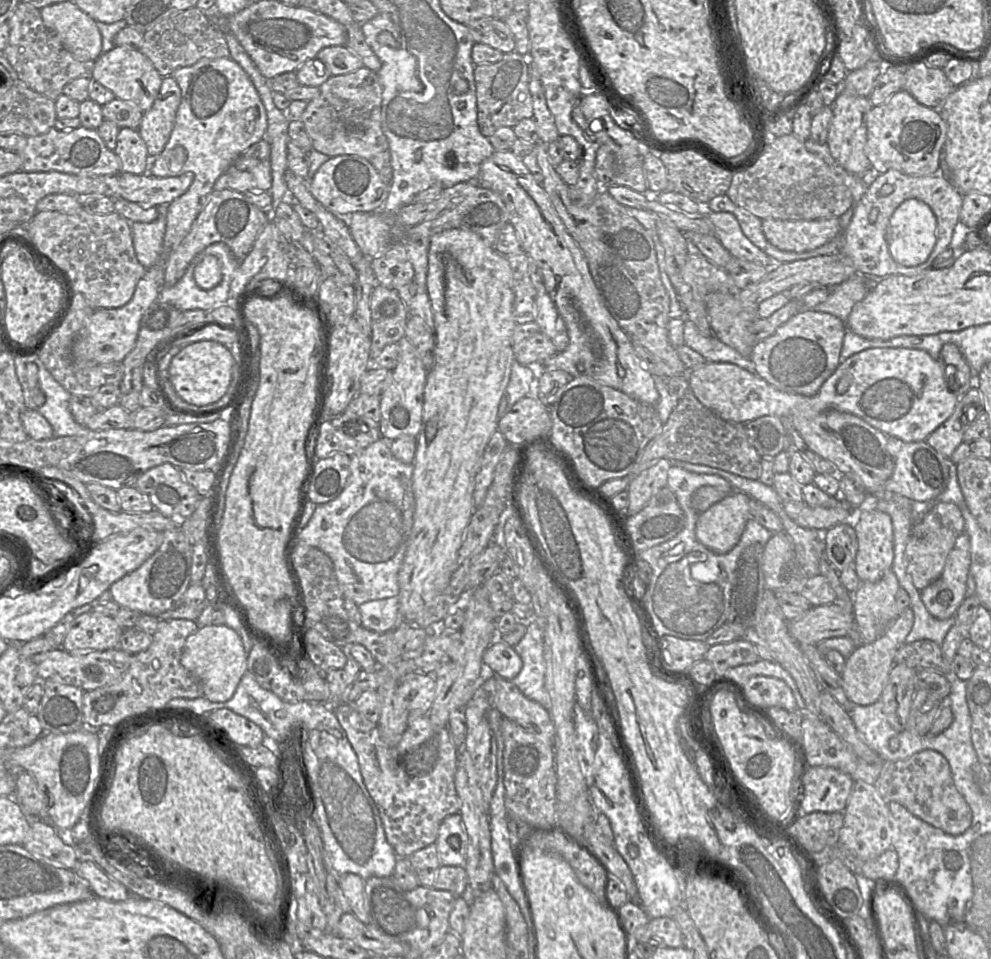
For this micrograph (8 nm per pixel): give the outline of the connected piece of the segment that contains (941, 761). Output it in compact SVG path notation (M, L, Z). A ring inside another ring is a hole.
M925 750L904 760L884 762L874 784L888 802L897 802L911 814L950 835L965 832L972 823L972 811L957 790L946 758L937 751Z

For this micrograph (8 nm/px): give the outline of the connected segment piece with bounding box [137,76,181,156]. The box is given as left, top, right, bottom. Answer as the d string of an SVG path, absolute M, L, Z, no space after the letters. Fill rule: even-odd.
M172 76L163 77L159 94L153 105L143 113L137 128L148 155L157 155L164 149L174 126L181 91Z

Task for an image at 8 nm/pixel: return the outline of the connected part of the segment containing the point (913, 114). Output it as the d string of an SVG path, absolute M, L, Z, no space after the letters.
M900 90L882 105L865 115L867 140L865 155L879 174L890 169L913 176L929 176L940 171L940 154L947 135L947 125L939 109L921 105L907 91Z

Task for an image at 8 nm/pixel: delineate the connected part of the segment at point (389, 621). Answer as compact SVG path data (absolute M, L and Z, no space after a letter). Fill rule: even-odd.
M397 596L372 600L358 606L361 625L371 631L384 633L400 624L400 601Z

